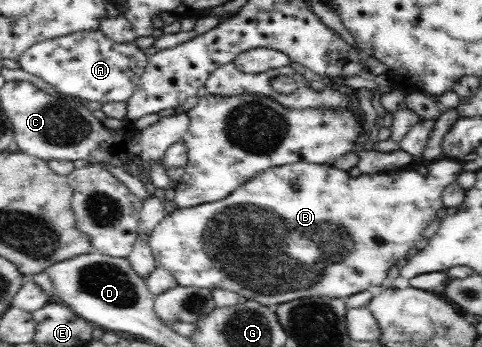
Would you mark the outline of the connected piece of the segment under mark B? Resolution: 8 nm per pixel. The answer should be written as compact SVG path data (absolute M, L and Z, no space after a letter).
M443 157L441 160L427 165L429 170L427 177L419 175L414 168L393 173L363 174L357 178L351 177L349 173L341 169L335 169L333 166L327 165L297 163L279 166L277 169L267 169L267 171L252 177L223 200L199 204L185 209L175 209L173 212L168 213L161 219L161 223L158 223L157 227L153 229L148 241L149 246L153 251L156 265L171 273L181 287L193 286L210 290L233 291L239 294L242 300L249 299L272 308L277 304L292 299L301 299L301 297L311 297L311 295L346 298L368 287L387 283L387 270L402 258L406 259L407 251L411 247L415 247L415 242L422 238L423 230L435 219L435 213L443 207L443 191L449 185L452 185L461 173L464 173L464 165L465 163L462 161Z

